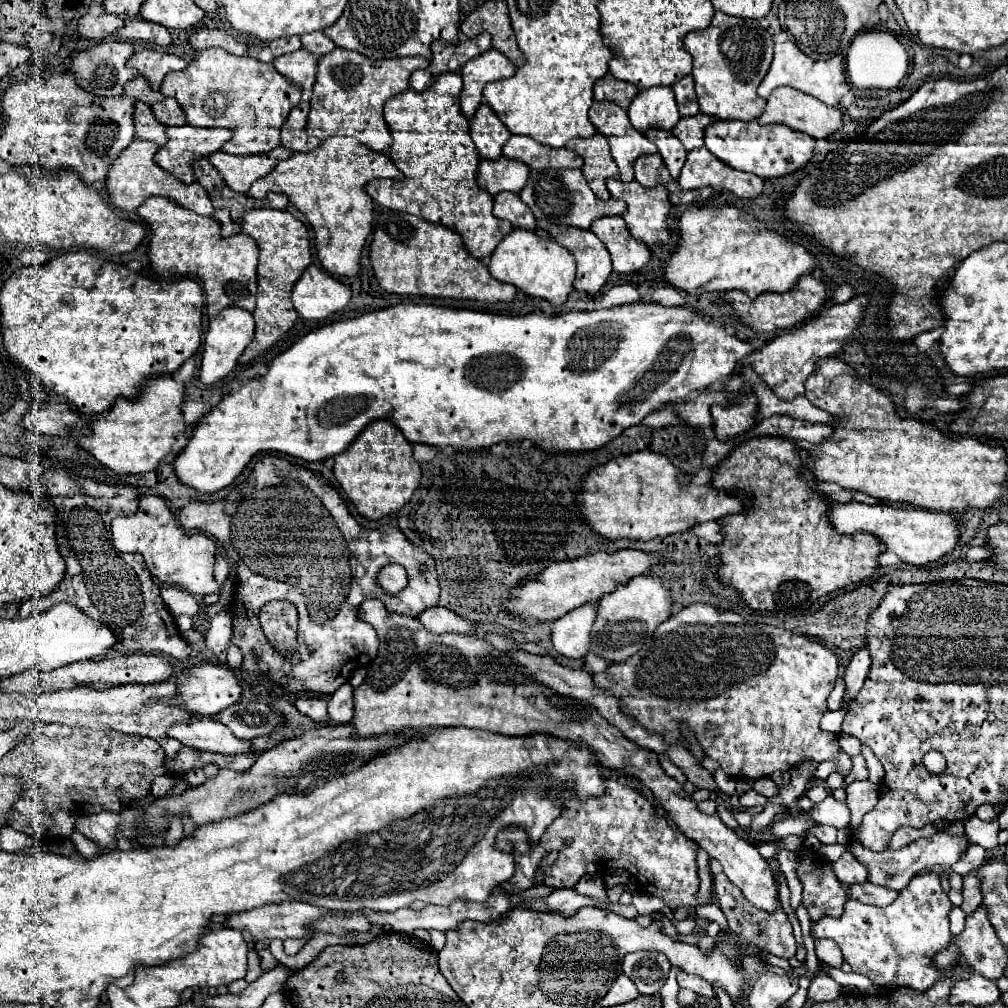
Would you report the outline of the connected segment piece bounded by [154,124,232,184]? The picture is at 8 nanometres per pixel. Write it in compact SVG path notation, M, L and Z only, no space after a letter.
M190 124L168 126L166 132L168 142L158 150L154 160L184 184L196 180L196 176L192 176L192 160L218 152L222 144L232 138L232 130L228 128L196 128Z

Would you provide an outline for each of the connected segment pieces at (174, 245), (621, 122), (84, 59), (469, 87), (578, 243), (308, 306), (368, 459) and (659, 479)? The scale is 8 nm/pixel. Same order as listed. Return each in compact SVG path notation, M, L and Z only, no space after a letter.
M154 196L148 198L140 208L138 208L140 218L150 226L152 230L152 240L150 240L150 262L152 268L158 276L162 278L172 278L176 276L192 276L202 282L202 288L206 292L206 310L208 316L216 316L222 308L228 306L240 306L244 310L254 310L256 306L256 266L258 266L258 244L246 236L246 234L234 234L230 238L220 236L220 222L214 220L212 216L200 216L196 212L188 212L186 208L180 208L174 204L174 200L168 200L166 196Z
M594 102L590 112L590 122L600 134L608 138L612 158L620 168L622 180L630 182L634 178L634 160L642 154L656 154L658 148L646 140L636 128L632 128L626 110L612 102Z
M104 40L84 52L78 52L74 62L72 62L72 72L76 76L76 82L96 94L96 96L118 96L122 94L122 88L128 80L132 80L134 76L138 76L134 72L134 68L128 68L126 62L128 58L134 54L134 46L130 42L116 42L116 40Z
M494 48L468 60L460 70L460 76L464 80L464 88L460 94L462 114L470 120L476 114L476 108L482 104L484 86L500 78L512 78L514 74L516 66Z
M554 224L548 232L576 258L578 272L574 288L584 290L588 294L598 294L612 272L610 254L600 242L600 238L590 230L580 230L564 224Z
M308 266L292 288L292 304L306 320L324 320L352 298L348 286L318 266Z
M374 420L366 430L334 458L334 476L358 512L378 520L402 508L420 484L420 464L412 458L412 446L390 420Z
M650 450L634 452L630 456L620 456L616 460L610 460L608 464L592 470L586 480L582 482L582 492L576 496L578 502L582 502L582 516L586 522L602 536L610 540L618 538L630 538L630 540L652 540L676 532L686 532L698 524L720 520L728 514L738 514L746 508L746 504L736 496L728 494L724 490L716 490L712 484L696 484L686 472L676 468L668 456L656 454Z

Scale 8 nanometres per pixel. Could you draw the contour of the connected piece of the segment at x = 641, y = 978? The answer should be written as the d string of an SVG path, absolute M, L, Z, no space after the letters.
M634 952L624 956L622 974L626 974L636 984L640 994L652 996L664 986L670 966L672 964L668 958L660 952Z

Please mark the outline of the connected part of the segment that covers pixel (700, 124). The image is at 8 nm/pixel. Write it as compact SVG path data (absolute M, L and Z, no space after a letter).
M696 114L696 116L688 116L688 118L682 118L676 126L674 126L674 136L684 144L684 148L690 152L690 150L696 150L700 146L704 146L704 130L706 126L710 126L716 118L714 116L708 116L708 114Z

